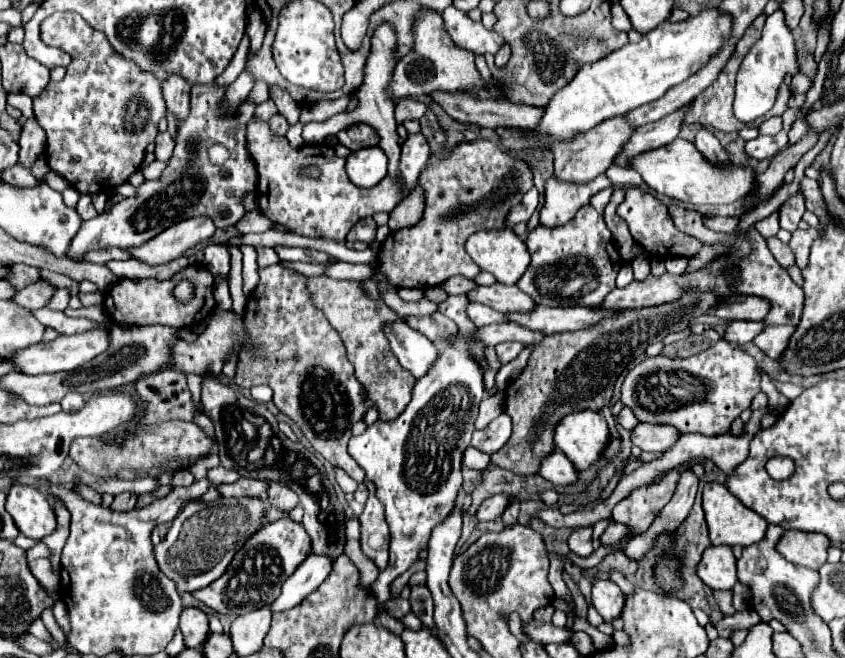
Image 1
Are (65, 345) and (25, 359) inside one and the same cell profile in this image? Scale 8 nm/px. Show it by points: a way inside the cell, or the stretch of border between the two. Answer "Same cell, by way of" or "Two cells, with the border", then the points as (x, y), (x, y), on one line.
Same cell, by way of (45, 355)

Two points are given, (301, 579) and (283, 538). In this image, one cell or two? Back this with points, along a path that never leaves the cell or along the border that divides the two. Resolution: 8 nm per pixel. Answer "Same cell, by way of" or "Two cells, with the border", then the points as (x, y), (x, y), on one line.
Two cells, with the border (270, 607), (270, 604), (281, 594), (284, 582), (296, 571), (296, 568), (300, 567), (300, 564), (304, 563), (304, 560), (311, 553)

